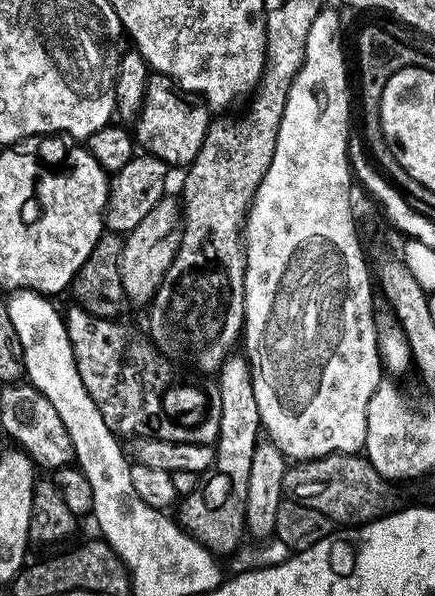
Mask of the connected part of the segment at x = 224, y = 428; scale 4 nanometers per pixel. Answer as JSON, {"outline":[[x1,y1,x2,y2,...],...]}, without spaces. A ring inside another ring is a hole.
{"outline":[[226,358,216,378,220,407,213,465,204,475,203,481,197,485,195,492,180,499,175,518,196,542,203,544,213,555,222,556,221,554,231,553,240,544,241,537,244,539,247,534,247,480,251,472,251,456,263,431,259,404,255,404,255,388,251,380,248,358]]}

